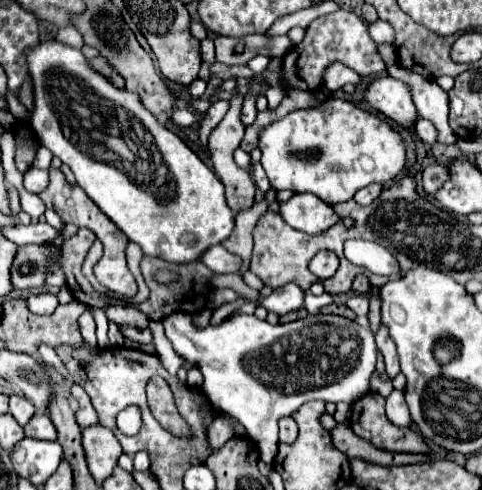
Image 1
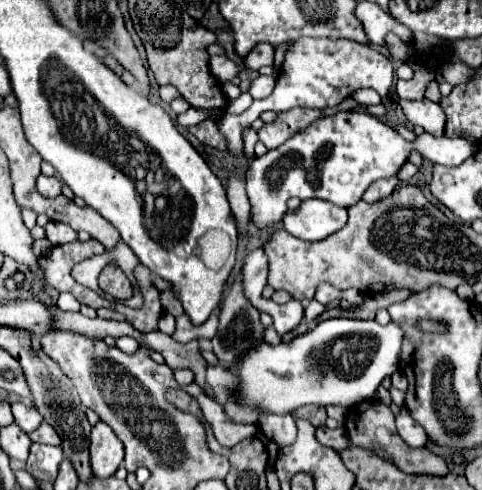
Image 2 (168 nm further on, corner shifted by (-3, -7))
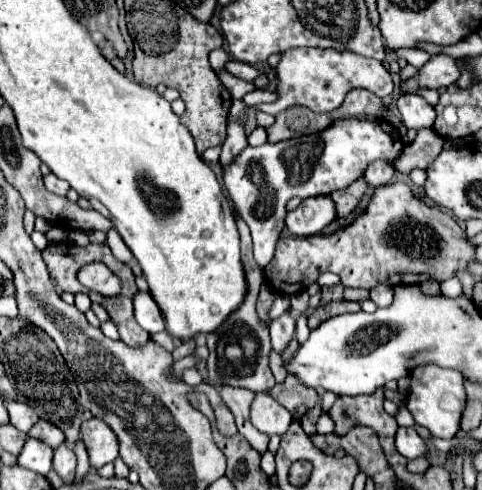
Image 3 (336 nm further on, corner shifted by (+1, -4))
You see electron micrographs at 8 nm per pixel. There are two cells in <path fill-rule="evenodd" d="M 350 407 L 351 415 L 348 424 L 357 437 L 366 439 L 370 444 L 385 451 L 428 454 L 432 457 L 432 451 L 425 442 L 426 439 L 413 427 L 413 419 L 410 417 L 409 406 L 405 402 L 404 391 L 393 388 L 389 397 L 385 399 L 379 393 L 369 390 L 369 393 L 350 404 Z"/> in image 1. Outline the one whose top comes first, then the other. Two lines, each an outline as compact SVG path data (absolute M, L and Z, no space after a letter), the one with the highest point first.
M393 388L386 398L386 415L389 421L398 427L413 427L413 419L405 402L404 391Z
M369 390L369 393L357 398L357 401L350 404L350 407L351 415L348 424L357 437L366 439L370 441L370 444L375 445L378 449L385 449L385 451L428 454L428 456L432 457L432 451L425 442L426 439L421 436L415 427L398 427L389 421L386 415L386 399L379 393Z

